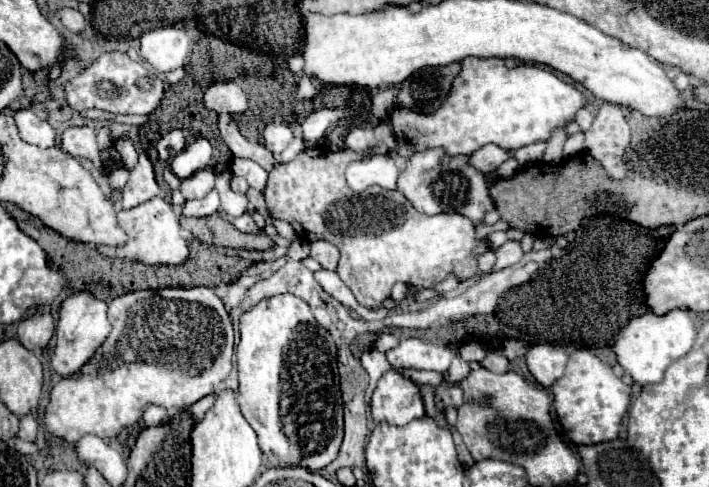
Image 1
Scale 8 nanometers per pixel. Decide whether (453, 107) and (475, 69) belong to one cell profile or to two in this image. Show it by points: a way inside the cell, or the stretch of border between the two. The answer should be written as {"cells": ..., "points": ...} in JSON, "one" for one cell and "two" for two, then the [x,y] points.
{"cells":"one","points":[[466,89]]}

